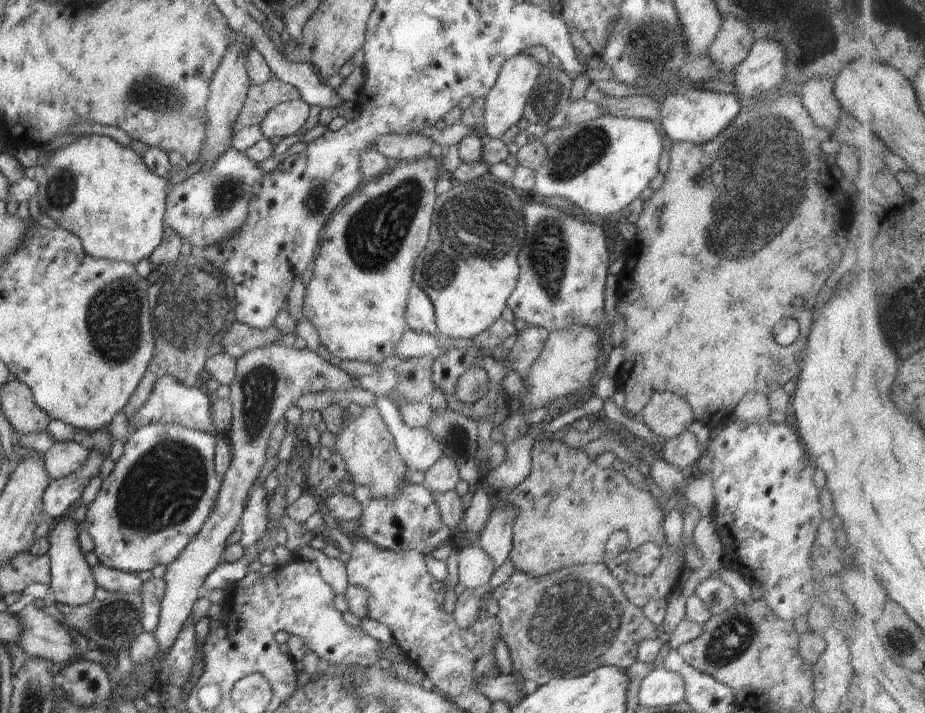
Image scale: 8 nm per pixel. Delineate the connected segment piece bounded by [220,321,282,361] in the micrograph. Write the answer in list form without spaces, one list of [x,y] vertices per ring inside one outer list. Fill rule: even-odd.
[[[235,321],[226,336],[220,340],[220,345],[223,346],[221,356],[232,358],[234,361],[240,360],[252,350],[279,343],[281,340],[282,333],[275,326],[268,330],[256,330],[248,324]]]

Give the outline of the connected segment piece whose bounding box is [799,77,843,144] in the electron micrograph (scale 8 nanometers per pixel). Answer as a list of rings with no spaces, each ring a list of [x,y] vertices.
[[[811,78],[799,89],[801,103],[815,123],[831,132],[831,144],[835,142],[833,132],[843,108],[833,93],[833,82],[830,79]]]

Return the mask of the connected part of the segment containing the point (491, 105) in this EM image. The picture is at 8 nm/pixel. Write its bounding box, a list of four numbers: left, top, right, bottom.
[482,55,543,139]

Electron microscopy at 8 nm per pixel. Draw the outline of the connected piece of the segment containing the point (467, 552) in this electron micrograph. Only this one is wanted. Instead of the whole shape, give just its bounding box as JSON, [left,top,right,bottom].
[457,545,494,589]

